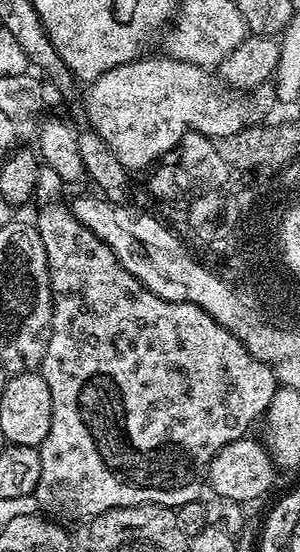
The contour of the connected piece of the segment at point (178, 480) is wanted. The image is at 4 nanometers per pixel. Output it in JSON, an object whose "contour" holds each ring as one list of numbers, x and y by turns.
{"contour":[[42,166,38,170,38,182,36,183,36,195,34,197,35,203,44,204,36,212,34,223,38,234,42,238,42,246,46,246,46,262,48,263,48,273,50,274,50,282,52,283,52,333,48,339,46,346,46,354,44,355,44,362,40,365,38,371,40,375,46,378,46,386,50,386,50,398,52,399,52,417,50,418,50,434,46,434,46,438,40,443,40,457,42,458,42,474,38,474,38,486,34,493,39,511,45,517,55,518,60,522,67,522,66,520,76,520,75,522,83,522,92,519,93,516,101,516,103,512,109,512,111,508,129,508,130,506,138,506,139,504,159,504,163,507,170,509,181,508,186,502,191,500,200,500,200,487,203,489,206,484,205,476,208,463,212,461,213,456,222,450,222,446,226,446,230,442,241,439,245,435,244,432,256,419,258,421,265,415,268,407,270,406,271,399,274,398,278,381,276,375,272,373,272,368,266,366,258,358,254,358,250,354,250,350,246,350,246,346,242,346,242,342,238,342,238,338,234,338,234,334,230,334,230,330,226,330,214,318,210,318,210,314,206,314,206,310,202,310,196,304,179,304,176,301,164,301,156,294,152,293,141,284,134,274,130,274,122,265,119,264,118,258,112,253,110,245,106,245,97,238,94,233,82,224,72,213,71,207,67,203,59,204,56,199,60,196,60,191,65,191,66,185,64,179,56,173,53,168]]}

